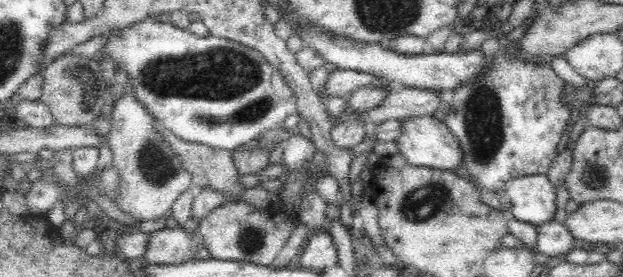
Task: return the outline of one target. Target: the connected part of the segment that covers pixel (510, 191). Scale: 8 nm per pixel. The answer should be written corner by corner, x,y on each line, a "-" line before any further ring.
545,174
511,179
498,191
498,197
505,211
533,225
551,221
556,211
556,191

